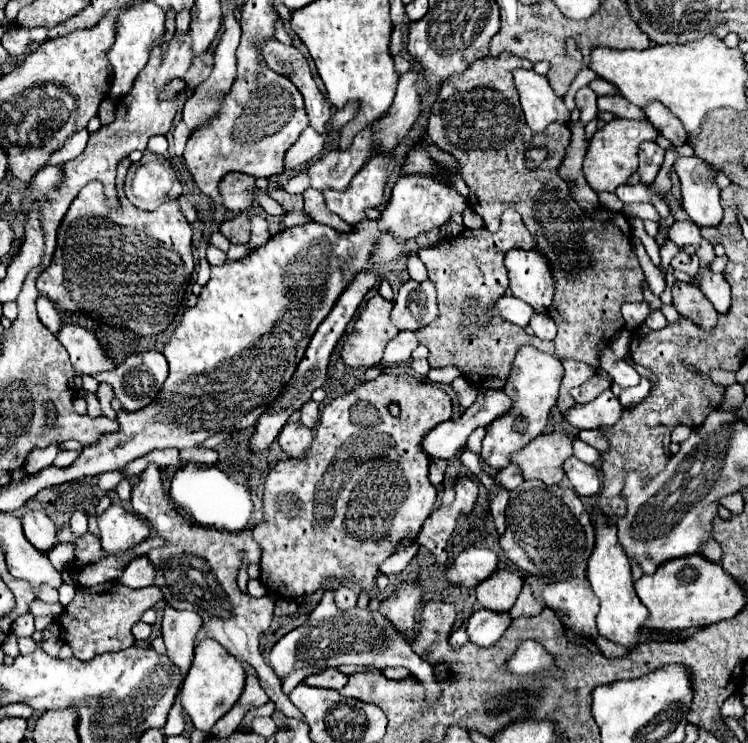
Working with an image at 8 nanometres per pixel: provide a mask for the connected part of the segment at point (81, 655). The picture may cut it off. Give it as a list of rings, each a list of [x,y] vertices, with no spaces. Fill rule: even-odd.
[[[105,582],[91,588],[77,588],[75,600],[65,608],[61,618],[61,638],[73,648],[73,656],[79,660],[91,660],[103,652],[115,652],[133,646],[135,638],[131,628],[141,620],[143,612],[153,608],[161,600],[161,592],[155,586],[131,590],[121,582]]]

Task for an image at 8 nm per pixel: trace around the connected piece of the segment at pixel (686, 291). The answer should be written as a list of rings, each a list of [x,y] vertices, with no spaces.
[[[677,280],[673,284],[673,306],[677,308],[677,312],[681,316],[695,320],[695,324],[699,324],[701,328],[713,328],[715,326],[717,312],[713,308],[713,304],[691,282]]]

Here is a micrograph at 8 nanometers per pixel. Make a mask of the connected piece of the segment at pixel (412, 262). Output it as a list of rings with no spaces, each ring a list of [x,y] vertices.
[[[415,252],[409,254],[409,260],[407,260],[407,272],[409,272],[411,280],[417,280],[417,282],[425,282],[425,280],[427,280],[427,268],[425,268],[425,264],[417,258]]]

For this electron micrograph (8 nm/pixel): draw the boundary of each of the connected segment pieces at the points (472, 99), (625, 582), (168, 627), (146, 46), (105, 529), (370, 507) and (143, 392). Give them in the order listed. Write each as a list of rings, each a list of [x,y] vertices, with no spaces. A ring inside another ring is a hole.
[[[503,54],[499,58],[487,56],[479,62],[469,64],[469,68],[457,78],[445,80],[431,108],[427,138],[459,160],[461,178],[471,188],[469,206],[483,218],[487,230],[497,232],[505,208],[515,208],[523,216],[523,222],[537,244],[535,250],[545,256],[555,278],[555,296],[547,310],[547,314],[557,324],[557,336],[553,340],[555,354],[563,356],[563,360],[573,358],[591,364],[591,368],[597,368],[601,348],[605,348],[605,340],[611,340],[611,332],[617,332],[625,326],[625,320],[621,316],[621,304],[643,300],[645,274],[631,248],[629,228],[621,228],[621,220],[613,218],[623,214],[613,212],[605,206],[597,206],[593,212],[595,218],[587,220],[583,208],[571,194],[571,184],[561,178],[559,168],[565,160],[567,146],[571,144],[569,128],[565,124],[551,124],[551,128],[541,134],[531,134],[525,128],[517,88],[513,82],[513,70],[517,68],[533,68],[533,62],[515,58],[511,54]],[[531,148],[547,150],[547,158],[533,170],[527,168],[525,160],[525,152]]]
[[[599,512],[595,514],[593,524],[597,528],[597,542],[595,542],[595,550],[589,558],[587,578],[591,582],[595,596],[601,600],[601,610],[597,614],[599,634],[605,636],[607,640],[623,644],[627,648],[635,648],[639,642],[641,628],[643,628],[645,620],[649,618],[649,610],[639,602],[639,596],[633,590],[631,566],[629,566],[629,560],[627,560],[623,548],[617,542],[617,530],[607,526],[607,518]]]
[[[171,606],[165,608],[163,614],[163,640],[167,646],[167,656],[183,668],[183,672],[189,670],[193,660],[193,648],[195,648],[195,634],[201,628],[201,618],[193,610],[175,610]]]
[[[151,2],[137,4],[135,8],[129,8],[127,12],[123,12],[123,16],[119,16],[115,44],[109,52],[109,58],[111,58],[113,70],[115,70],[113,92],[111,92],[113,98],[125,96],[133,88],[137,74],[147,64],[147,60],[155,48],[155,42],[159,42],[163,34],[165,34],[165,12],[159,12],[159,8],[155,8],[155,4],[151,4]]]
[[[111,504],[101,516],[97,516],[97,524],[103,550],[107,552],[123,552],[137,546],[151,534],[149,526],[139,516],[119,504]]]
[[[379,374],[375,380],[369,380],[365,384],[355,386],[351,392],[335,398],[333,402],[329,402],[323,412],[321,412],[321,420],[319,420],[319,428],[313,440],[313,446],[309,450],[307,456],[303,458],[287,458],[287,460],[279,460],[273,470],[267,476],[265,482],[265,492],[263,492],[263,508],[265,508],[265,520],[253,528],[253,540],[261,546],[263,556],[261,556],[261,582],[267,588],[269,594],[275,594],[283,600],[297,600],[305,594],[315,594],[317,590],[329,586],[329,580],[333,578],[335,582],[345,580],[345,578],[361,578],[363,580],[363,590],[373,588],[373,582],[377,580],[379,574],[379,566],[381,562],[391,556],[397,546],[401,546],[401,542],[415,542],[423,522],[429,518],[429,514],[435,508],[435,498],[437,498],[437,490],[429,480],[429,464],[431,458],[429,454],[423,450],[423,438],[441,422],[451,420],[453,418],[453,402],[451,396],[439,388],[437,384],[431,382],[421,382],[419,378],[411,376],[411,374]],[[389,404],[397,404],[401,408],[399,416],[391,416],[389,414]]]
[[[151,350],[151,352],[143,352],[143,354],[133,354],[133,356],[129,356],[125,362],[121,362],[121,364],[119,364],[115,370],[111,370],[111,372],[97,374],[97,382],[107,382],[107,384],[113,388],[115,398],[121,402],[121,408],[123,408],[123,410],[127,410],[127,412],[137,412],[137,410],[141,410],[141,408],[149,406],[149,404],[157,398],[163,382],[167,380],[167,374],[169,374],[169,368],[167,368],[165,356],[163,356],[161,352],[153,352],[153,350]]]

